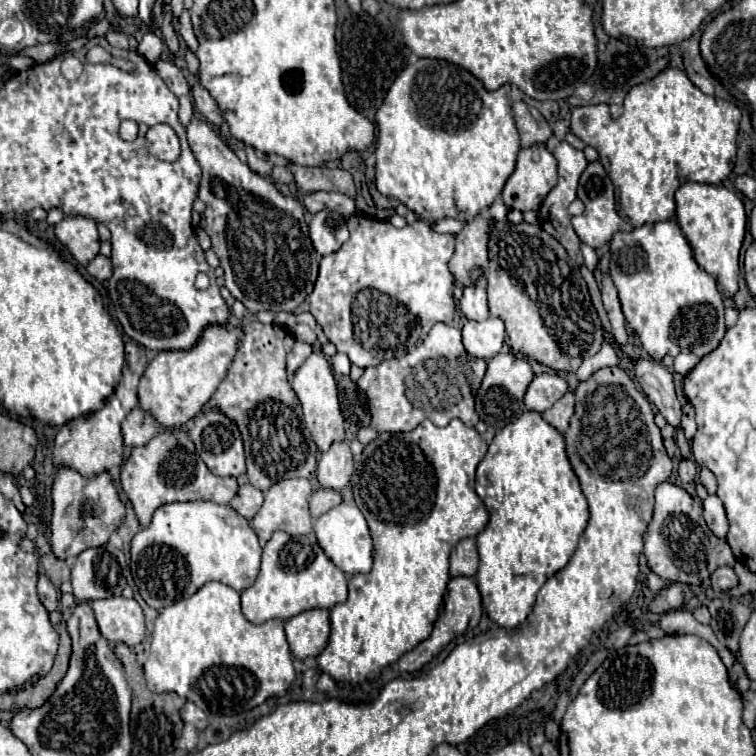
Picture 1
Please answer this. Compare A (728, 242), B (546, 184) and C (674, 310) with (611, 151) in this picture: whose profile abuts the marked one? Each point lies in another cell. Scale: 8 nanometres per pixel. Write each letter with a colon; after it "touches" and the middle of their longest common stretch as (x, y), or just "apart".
A: touches (682, 184)
B: apart
C: touches (658, 220)

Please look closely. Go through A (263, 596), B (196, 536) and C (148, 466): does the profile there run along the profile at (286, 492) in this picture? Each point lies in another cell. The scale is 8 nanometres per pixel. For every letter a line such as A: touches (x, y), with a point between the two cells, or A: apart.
A: touches (286, 533)
B: touches (255, 533)
C: apart

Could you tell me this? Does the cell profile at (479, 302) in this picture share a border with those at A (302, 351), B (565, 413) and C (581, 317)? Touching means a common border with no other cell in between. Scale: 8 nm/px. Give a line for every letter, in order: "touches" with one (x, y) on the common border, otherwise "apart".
A: apart
B: apart
C: touches (487, 300)

